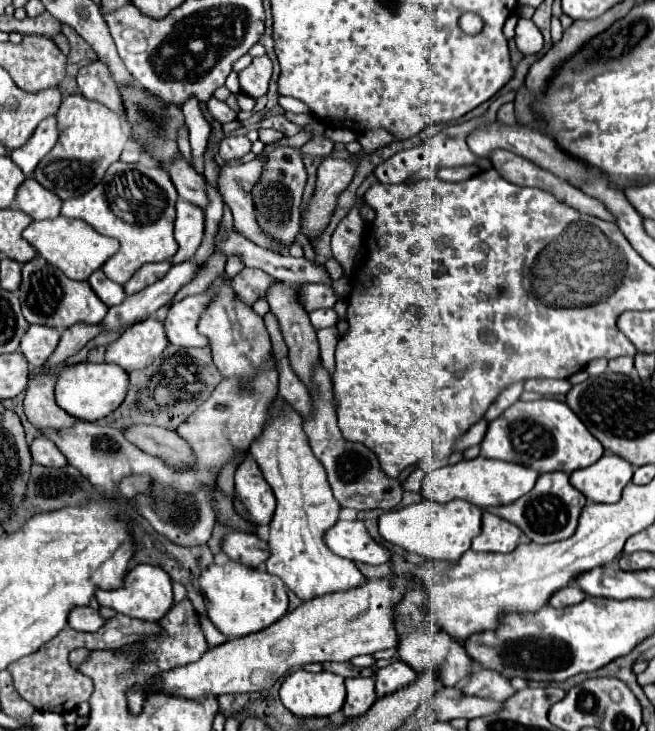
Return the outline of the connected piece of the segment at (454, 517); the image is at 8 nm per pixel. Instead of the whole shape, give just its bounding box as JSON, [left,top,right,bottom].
[379,500,483,560]

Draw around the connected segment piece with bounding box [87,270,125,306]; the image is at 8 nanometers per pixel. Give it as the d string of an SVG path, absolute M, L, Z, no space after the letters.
M101 270L93 272L87 280L91 284L91 288L95 290L95 294L107 304L107 306L115 306L115 304L121 304L125 300L125 290L121 284L109 280Z

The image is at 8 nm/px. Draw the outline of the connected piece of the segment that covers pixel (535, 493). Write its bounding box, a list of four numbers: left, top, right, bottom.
[485,472,587,544]

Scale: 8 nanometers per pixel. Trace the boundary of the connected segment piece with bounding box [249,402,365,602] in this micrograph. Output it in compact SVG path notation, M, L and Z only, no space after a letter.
M283 402L283 412L277 412L277 416L267 422L263 434L251 444L249 454L257 460L265 480L269 482L269 486L273 488L273 494L277 498L277 510L275 510L273 520L269 524L269 528L271 528L271 534L269 534L271 558L267 560L267 572L279 576L283 580L283 584L291 592L295 592L297 598L307 602L307 600L313 600L323 594L359 588L365 584L365 576L359 572L359 568L351 560L331 554L331 550L323 544L321 536L327 528L331 528L337 522L341 506L335 500L335 496L327 484L323 464L313 456L313 452L309 448L309 440L301 428L301 422L303 422L303 418Z

